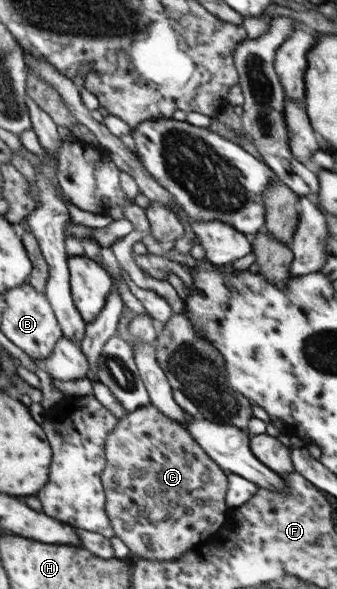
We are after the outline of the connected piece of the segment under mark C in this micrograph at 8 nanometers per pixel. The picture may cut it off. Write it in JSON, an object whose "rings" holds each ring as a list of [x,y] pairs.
{"rings":[[[146,405],[117,419],[105,444],[106,468],[101,475],[105,492],[105,511],[115,536],[121,538],[133,554],[153,561],[179,559],[196,543],[206,541],[228,521],[226,504],[227,473],[222,471],[194,440],[188,429]]]}

